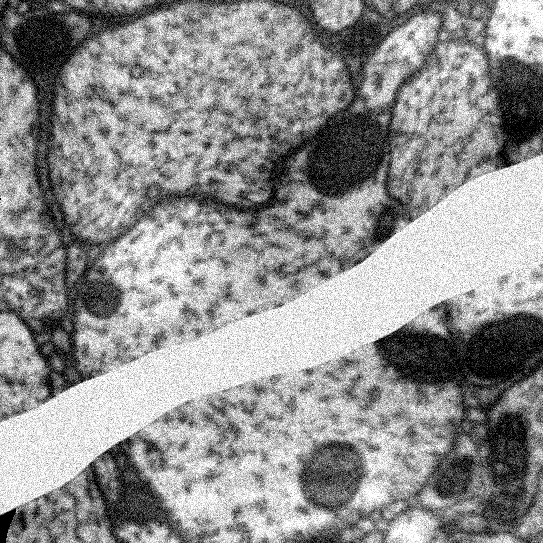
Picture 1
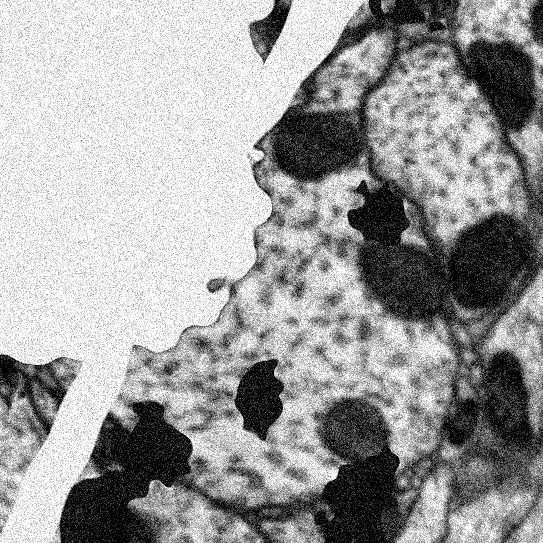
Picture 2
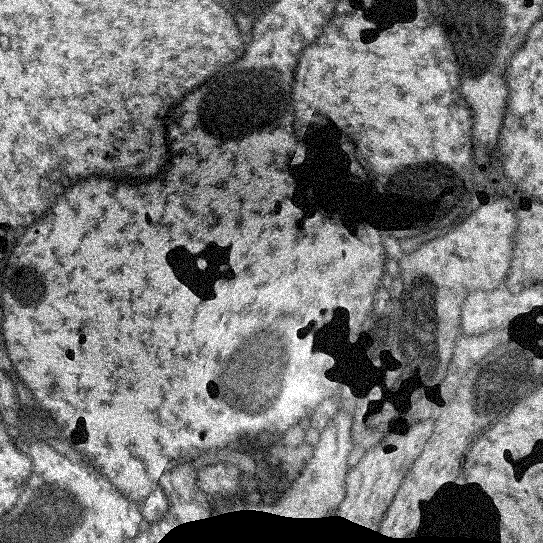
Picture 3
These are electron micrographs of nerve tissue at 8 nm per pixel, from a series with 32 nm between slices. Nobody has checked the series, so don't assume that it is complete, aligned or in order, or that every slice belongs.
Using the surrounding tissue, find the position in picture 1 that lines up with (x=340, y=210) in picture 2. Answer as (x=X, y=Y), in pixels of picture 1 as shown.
(x=349, y=230)

